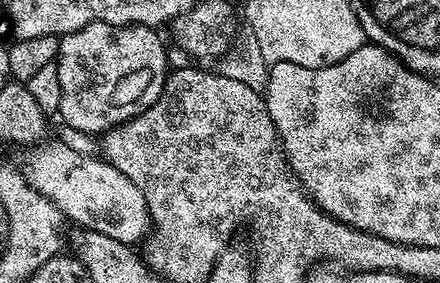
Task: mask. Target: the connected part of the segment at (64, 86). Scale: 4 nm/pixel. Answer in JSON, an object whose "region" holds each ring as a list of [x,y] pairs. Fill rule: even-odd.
{"region":[[[95,22],[75,30],[75,34],[60,37],[57,45],[57,73],[59,74],[59,116],[69,128],[77,132],[104,134],[135,119],[161,96],[165,88],[165,77],[170,67],[167,44],[161,41],[162,33],[155,28],[144,28],[128,24],[126,28]]]}

